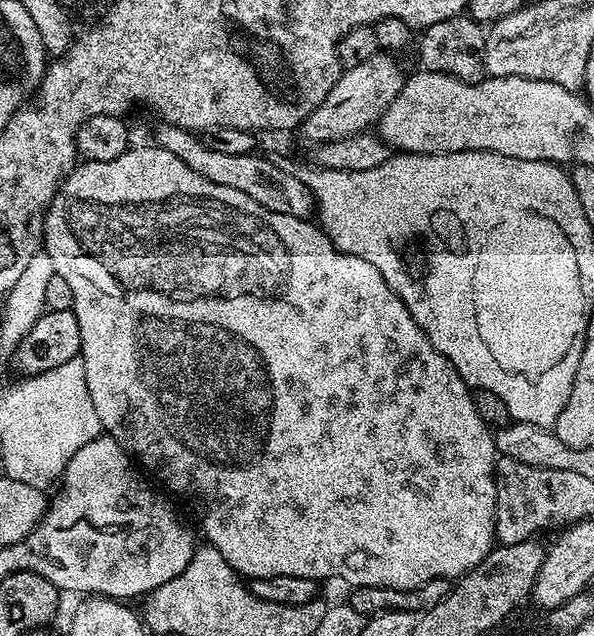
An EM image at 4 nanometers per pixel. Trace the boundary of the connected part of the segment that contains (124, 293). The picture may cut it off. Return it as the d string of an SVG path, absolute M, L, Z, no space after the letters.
M133 145L111 161L95 161L94 163L85 161L70 170L55 193L55 197L49 202L49 208L45 210L43 249L51 257L51 265L56 278L62 279L69 286L70 293L73 294L71 310L79 321L81 343L89 343L89 339L93 339L93 347L89 347L89 351L97 351L97 335L121 335L121 343L125 343L125 347L117 347L117 351L121 351L121 359L129 359L129 363L125 363L125 367L129 367L129 375L117 375L117 379L129 379L129 383L121 383L121 387L129 387L129 391L133 391L129 399L133 399L133 403L137 403L137 407L141 407L141 411L145 411L145 415L149 415L149 419L153 419L153 423L161 427L161 439L165 439L165 443L161 443L161 447L165 447L165 463L157 463L157 471L161 471L160 482L164 486L169 486L175 494L182 495L197 510L197 515L201 518L201 531L205 534L204 542L208 546L219 549L219 553L227 561L227 565L231 565L233 571L249 581L286 575L287 577L311 577L318 581L342 579L343 582L353 587L379 585L391 589L415 589L427 581L436 579L456 580L466 571L475 569L475 565L479 565L479 561L488 557L489 552L495 546L497 534L495 529L495 509L497 508L495 472L499 456L493 440L494 432L489 424L483 421L483 417L479 417L473 404L473 391L469 384L463 381L463 377L459 377L451 361L433 348L431 341L423 333L423 329L419 329L415 317L411 317L407 305L403 305L403 301L389 288L387 281L383 281L383 273L379 273L375 265L370 265L361 257L344 255L338 251L320 226L316 222L308 223L309 221L308 218L300 215L275 213L271 209L263 209L263 205L247 197L247 193L239 193L239 189L231 189L227 185L215 185L215 181L207 181L207 177L195 173L195 169L179 161L175 153L167 153L167 149L156 145L150 145L150 147Z

